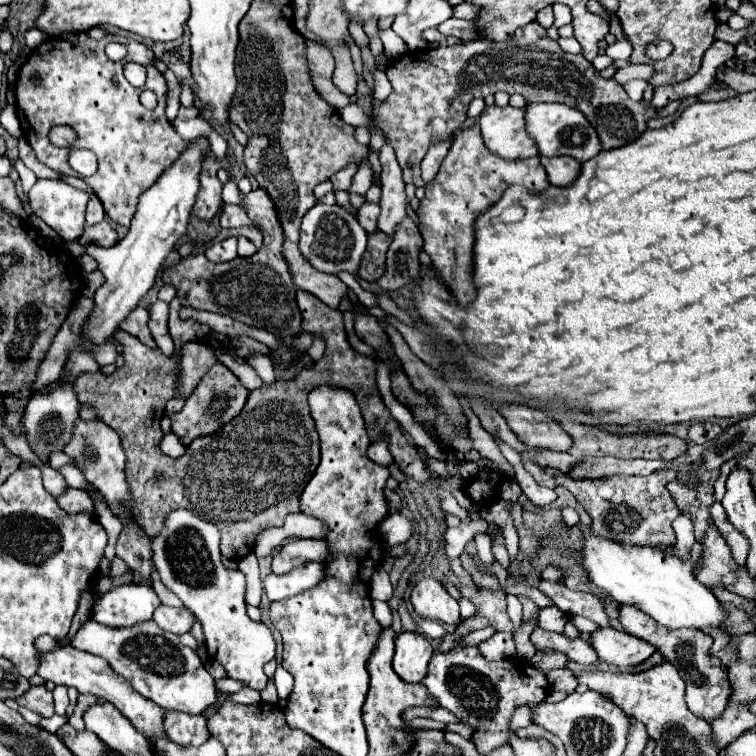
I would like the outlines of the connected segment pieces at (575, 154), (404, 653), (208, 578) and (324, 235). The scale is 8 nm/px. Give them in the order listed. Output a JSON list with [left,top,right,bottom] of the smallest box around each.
[[525,104,601,162],[393,632,431,682],[151,510,275,690],[299,204,367,276]]

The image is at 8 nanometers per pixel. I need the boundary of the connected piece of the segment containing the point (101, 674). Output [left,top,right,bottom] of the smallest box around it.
[37,644,165,736]

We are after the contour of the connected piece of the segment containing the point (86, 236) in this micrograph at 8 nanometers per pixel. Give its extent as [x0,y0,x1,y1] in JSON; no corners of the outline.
[79,220,117,246]

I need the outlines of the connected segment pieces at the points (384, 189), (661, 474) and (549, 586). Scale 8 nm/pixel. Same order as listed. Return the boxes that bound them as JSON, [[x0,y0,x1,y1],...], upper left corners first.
[[379,138,407,236],[555,470,679,546],[539,580,609,626]]

